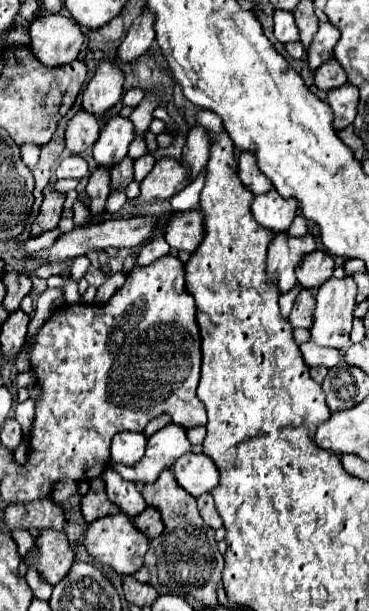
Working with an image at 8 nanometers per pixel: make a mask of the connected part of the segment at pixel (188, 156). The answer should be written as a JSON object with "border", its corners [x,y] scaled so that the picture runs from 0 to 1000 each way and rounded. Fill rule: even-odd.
{"border":[[[520,208],[515,211],[504,237],[499,237],[493,264],[520,280],[520,293],[531,293],[537,283],[547,280],[547,273],[564,267],[569,237],[575,237],[575,231],[569,231],[569,221],[553,208]]]}

